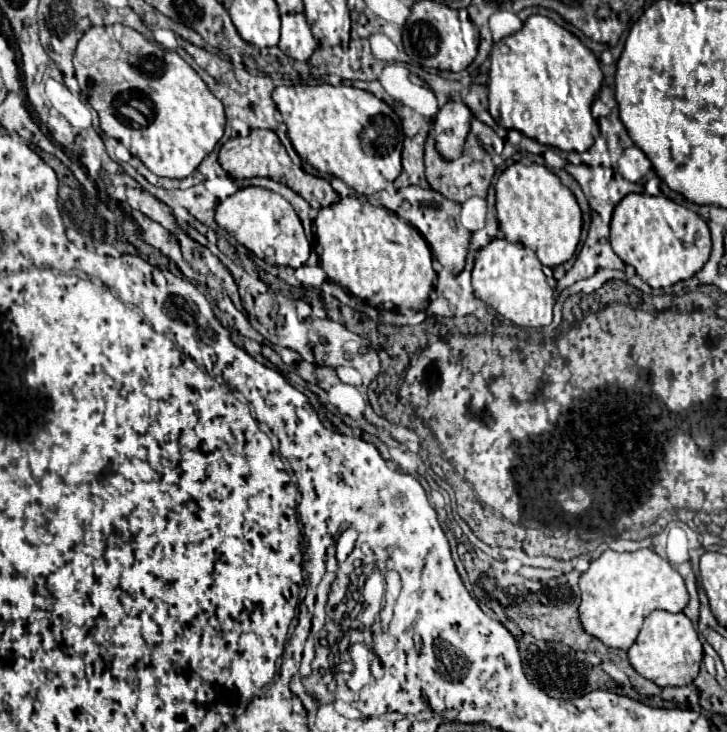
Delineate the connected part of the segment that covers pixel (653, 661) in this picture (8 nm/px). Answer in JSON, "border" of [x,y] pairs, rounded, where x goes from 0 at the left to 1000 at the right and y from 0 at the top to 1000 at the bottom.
{"border":[[[897,835],[872,876],[864,887],[864,898],[878,922],[900,930],[908,939],[938,939],[949,936],[963,917],[966,906],[966,878],[952,848],[941,837]]]}

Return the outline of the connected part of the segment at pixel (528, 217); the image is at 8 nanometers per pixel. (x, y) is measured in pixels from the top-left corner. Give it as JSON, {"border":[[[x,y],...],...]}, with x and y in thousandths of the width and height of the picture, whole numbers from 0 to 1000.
{"border":[[[713,220],[696,228],[682,250],[682,291],[696,327],[729,337],[746,362],[762,367],[790,351],[801,316],[801,291],[787,261],[773,255],[770,245],[748,225]]]}

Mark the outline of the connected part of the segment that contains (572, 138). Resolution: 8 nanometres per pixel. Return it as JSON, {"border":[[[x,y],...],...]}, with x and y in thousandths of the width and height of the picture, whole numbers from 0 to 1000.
{"border":[[[732,20],[724,26],[721,37],[680,59],[674,72],[674,111],[671,111],[671,141],[674,141],[674,157],[682,168],[688,168],[696,176],[710,176],[718,184],[757,201],[768,201],[773,206],[806,206],[814,201],[814,173],[817,163],[812,154],[812,146],[825,124],[828,116],[828,97],[820,75],[798,59],[795,51],[790,51],[776,37],[765,34],[759,26],[746,20]]]}

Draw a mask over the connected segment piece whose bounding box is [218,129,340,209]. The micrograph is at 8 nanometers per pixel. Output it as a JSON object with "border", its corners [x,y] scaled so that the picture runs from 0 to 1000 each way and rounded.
{"border":[[[349,176],[349,179],[344,179],[341,187],[319,187],[319,190],[314,190],[303,201],[303,206],[300,206],[300,223],[305,225],[305,231],[319,245],[369,242],[369,245],[377,245],[382,250],[391,250],[402,261],[407,261],[413,269],[418,269],[426,277],[426,283],[432,286],[453,283],[457,277],[468,273],[468,269],[458,260],[451,246],[440,245],[440,242],[429,242],[429,239],[418,236],[410,225],[404,225],[399,220],[391,198],[380,187],[380,182],[371,179],[371,176]]]}

